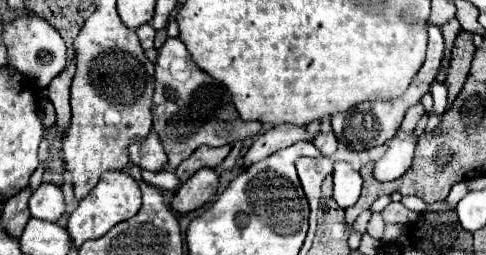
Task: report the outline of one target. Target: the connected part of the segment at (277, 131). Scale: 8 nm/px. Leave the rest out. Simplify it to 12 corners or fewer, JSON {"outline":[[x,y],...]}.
{"outline":[[319,122],[277,124],[259,134],[243,166],[265,160],[299,140],[313,140]]}

